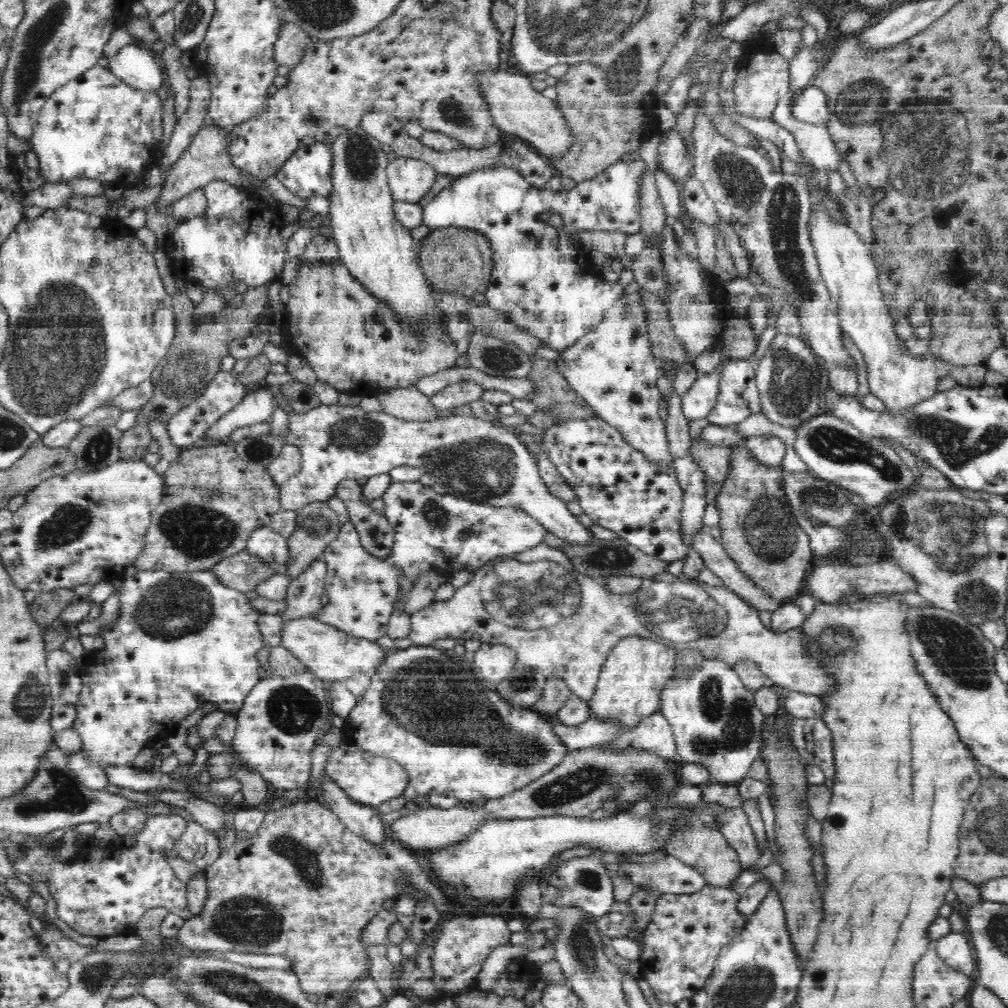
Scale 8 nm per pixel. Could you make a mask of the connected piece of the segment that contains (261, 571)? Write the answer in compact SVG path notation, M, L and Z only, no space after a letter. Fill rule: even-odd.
M246 549L222 560L211 570L224 587L234 588L242 593L254 591L275 573L261 558L249 554Z

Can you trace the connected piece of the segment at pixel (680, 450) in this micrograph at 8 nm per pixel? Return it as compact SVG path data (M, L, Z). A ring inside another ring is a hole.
M674 388L667 398L667 411L665 429L669 451L674 458L683 457L689 452L691 438L688 420L684 417L684 411L682 411L682 397L674 391Z

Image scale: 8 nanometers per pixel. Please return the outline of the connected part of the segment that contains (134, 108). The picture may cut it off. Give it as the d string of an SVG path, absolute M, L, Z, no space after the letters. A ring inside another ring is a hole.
M99 65L90 68L90 70L84 72L83 76L72 80L71 83L66 84L64 87L58 88L49 97L40 112L38 124L36 124L31 136L32 149L37 154L39 160L38 170L45 179L45 183L68 184L70 180L77 178L90 178L91 180L99 181L103 185L112 184L124 190L137 188L136 182L146 174L144 173L146 158L148 158L150 152L154 152L154 136L158 140L158 136L162 134L162 102L160 102L160 98L154 92L146 93L130 87L118 76L115 76L108 67L102 68Z

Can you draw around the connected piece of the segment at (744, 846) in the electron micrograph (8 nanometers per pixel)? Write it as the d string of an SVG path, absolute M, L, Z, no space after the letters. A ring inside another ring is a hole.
M728 807L718 816L718 827L730 846L737 852L742 868L751 869L752 863L760 858L762 850L759 850L746 811L741 807Z

